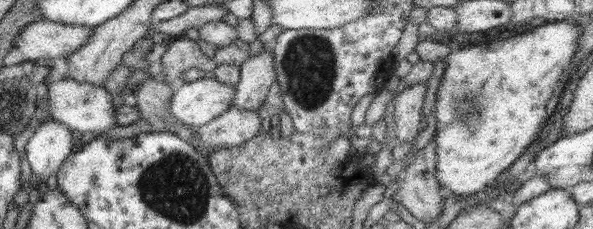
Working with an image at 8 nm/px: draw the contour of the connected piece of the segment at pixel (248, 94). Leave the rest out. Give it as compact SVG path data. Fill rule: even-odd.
M268 45L258 55L243 62L241 77L236 85L234 107L244 111L256 111L262 107L272 83L277 81L273 51Z

